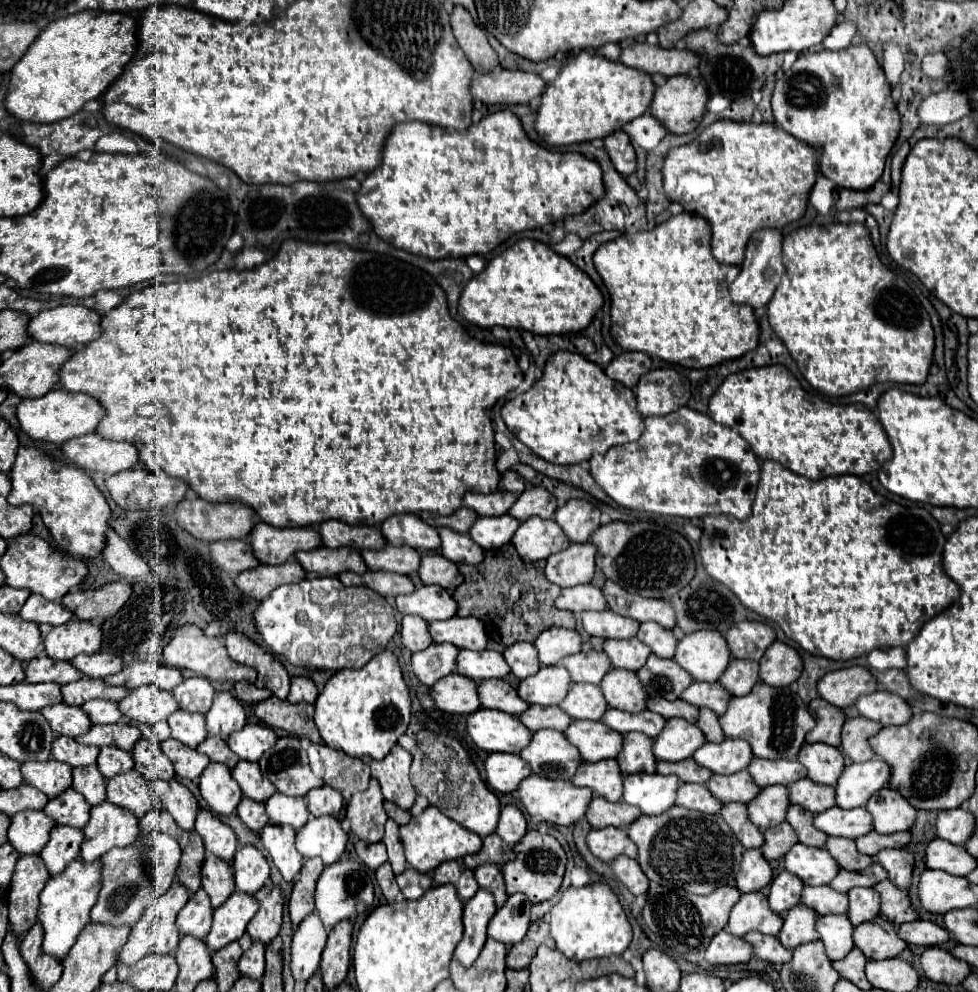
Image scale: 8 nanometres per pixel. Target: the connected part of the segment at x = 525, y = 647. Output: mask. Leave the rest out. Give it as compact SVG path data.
M514 643L502 655L504 655L506 663L510 665L510 671L518 679L526 679L528 675L532 675L534 671L540 669L538 653L532 643Z

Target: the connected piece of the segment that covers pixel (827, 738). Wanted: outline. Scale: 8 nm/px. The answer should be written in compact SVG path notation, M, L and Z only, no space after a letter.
M814 699L808 705L810 715L816 721L816 727L806 735L806 743L826 743L832 747L840 745L840 729L844 723L842 709L834 709L834 705L826 703L824 699Z

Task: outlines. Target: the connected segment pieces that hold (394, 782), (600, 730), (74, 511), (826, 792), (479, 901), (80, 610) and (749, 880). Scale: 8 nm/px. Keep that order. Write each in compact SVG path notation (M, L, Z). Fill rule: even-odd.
M396 745L382 761L370 757L364 757L364 761L370 765L372 777L380 783L384 799L396 803L400 809L412 809L416 799L416 791L408 777L412 755Z
M572 721L564 735L580 751L582 761L588 763L616 757L622 749L622 735L600 721Z
M20 447L10 473L10 505L32 505L48 527L56 547L78 559L98 559L106 547L110 525L110 507L92 479L78 467L56 463L34 447Z
M800 779L794 785L788 785L790 803L808 809L810 813L822 813L834 805L834 787L818 785L810 779Z
M480 889L464 905L464 937L454 951L454 959L458 959L460 965L470 967L480 955L486 943L486 927L494 913L496 913L494 897L486 889Z
M108 583L102 589L88 591L70 591L62 597L62 605L70 609L82 621L100 623L108 617L114 617L118 609L128 601L132 587L126 583Z
M748 849L742 855L742 865L736 875L736 887L742 893L752 893L764 889L772 879L772 869L762 857L760 849Z

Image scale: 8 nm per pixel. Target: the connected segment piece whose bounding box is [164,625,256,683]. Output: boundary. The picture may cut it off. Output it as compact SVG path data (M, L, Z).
M182 625L176 635L172 637L172 641L164 647L164 663L176 669L190 669L200 677L206 677L210 681L248 681L254 683L256 681L256 671L248 669L246 665L240 665L236 661L232 661L226 653L226 647L220 639L216 637L206 637L196 625Z

